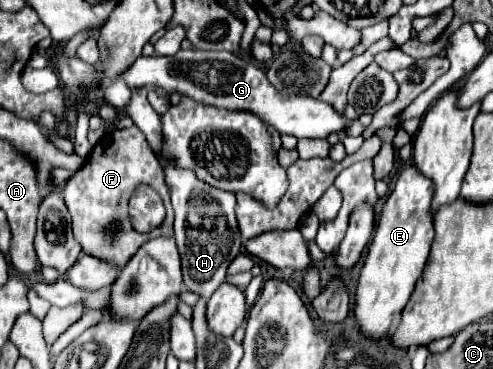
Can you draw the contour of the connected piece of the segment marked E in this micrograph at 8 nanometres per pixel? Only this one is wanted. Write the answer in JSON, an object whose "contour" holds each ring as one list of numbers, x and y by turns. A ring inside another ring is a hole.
{"contour":[[411,163,401,171,395,189,391,191,391,195,383,205,375,235,367,251,365,265,359,275,355,299,355,317,357,323,361,325,361,331,367,337,379,339,389,331,393,313,405,307,409,295,413,293,415,281,423,273,423,267,429,257,429,247,435,237,433,211,431,211,433,195,435,195,433,181]]}

